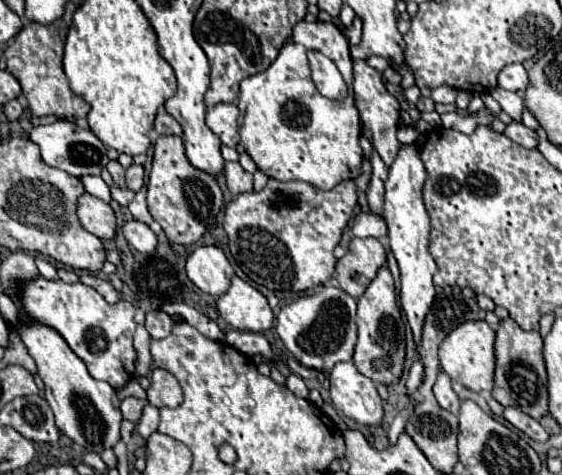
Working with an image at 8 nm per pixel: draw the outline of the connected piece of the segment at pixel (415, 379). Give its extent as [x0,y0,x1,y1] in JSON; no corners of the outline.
[406,352,424,396]

